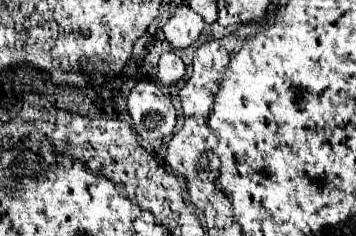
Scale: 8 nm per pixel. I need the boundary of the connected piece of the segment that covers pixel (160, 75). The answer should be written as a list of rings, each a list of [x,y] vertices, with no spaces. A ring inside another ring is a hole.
[[[165,52],[159,58],[159,66],[157,66],[157,80],[163,86],[171,86],[177,80],[181,80],[185,74],[185,64],[183,60],[175,54],[175,52]]]

